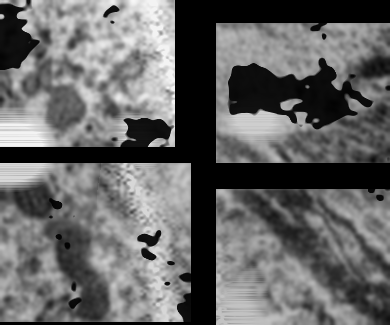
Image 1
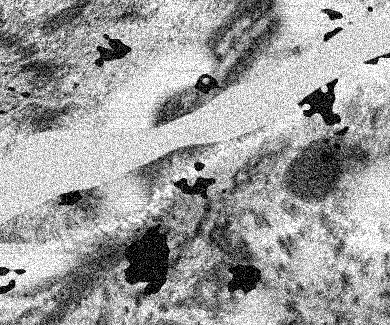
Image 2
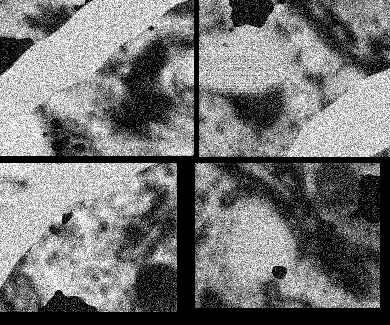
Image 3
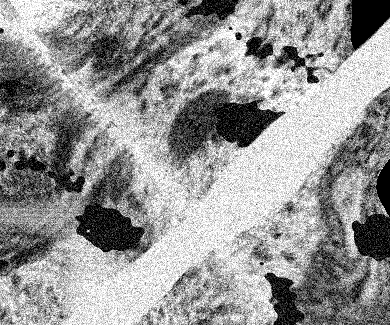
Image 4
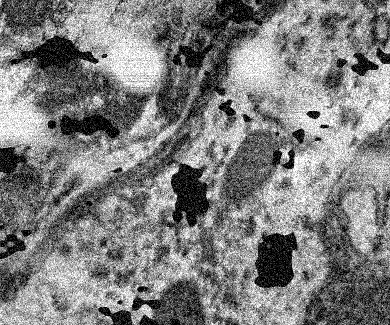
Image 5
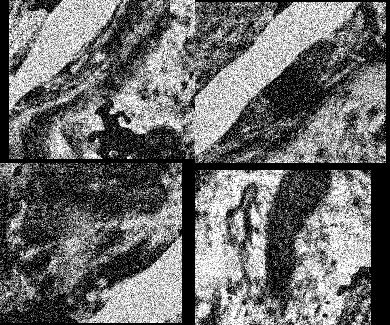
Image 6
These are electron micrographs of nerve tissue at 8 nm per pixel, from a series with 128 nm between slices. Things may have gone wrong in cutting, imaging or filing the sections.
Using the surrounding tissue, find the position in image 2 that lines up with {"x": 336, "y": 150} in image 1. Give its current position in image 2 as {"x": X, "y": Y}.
{"x": 43, "y": 96}

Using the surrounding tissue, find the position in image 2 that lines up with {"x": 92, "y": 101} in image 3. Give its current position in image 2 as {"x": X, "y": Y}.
{"x": 87, "y": 81}

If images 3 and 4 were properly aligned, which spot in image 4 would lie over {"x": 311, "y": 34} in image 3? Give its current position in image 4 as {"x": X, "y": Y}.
{"x": 159, "y": 67}

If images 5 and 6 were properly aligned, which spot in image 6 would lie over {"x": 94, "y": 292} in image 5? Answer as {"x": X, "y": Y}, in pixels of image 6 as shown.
{"x": 349, "y": 153}

